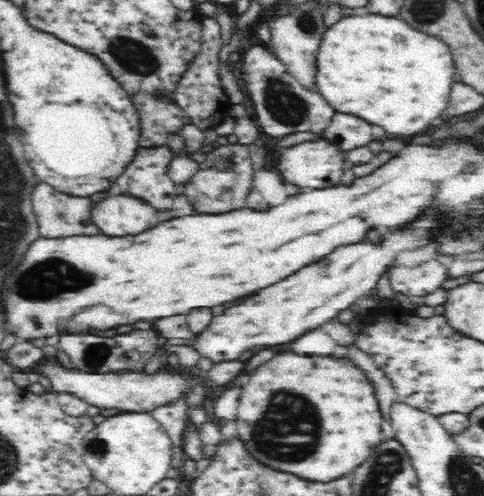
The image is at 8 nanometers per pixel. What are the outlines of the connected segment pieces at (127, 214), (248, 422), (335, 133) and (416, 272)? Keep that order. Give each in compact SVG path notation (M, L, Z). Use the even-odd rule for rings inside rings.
M112 196L96 202L92 220L108 236L134 236L160 222L156 208L132 196Z
M284 352L284 354L278 354L274 360L270 360L266 366L254 370L250 374L250 380L244 384L242 388L242 396L240 396L240 404L237 412L238 418L238 434L240 438L244 440L244 444L248 444L250 452L258 456L258 460L262 464L268 464L276 470L282 470L282 472L292 472L296 476L304 476L306 480L334 480L334 478L340 478L340 476L348 476L344 474L344 468L354 470L358 468L358 464L362 464L366 458L372 454L372 450L376 448L382 442L382 412L380 412L380 404L378 404L378 398L376 398L376 390L372 386L372 382L368 380L366 372L360 370L350 358L332 358L332 356L300 356L296 352Z
M336 114L335 118L336 120L332 120L324 132L324 138L337 144L343 151L367 147L368 142L378 138L376 132L382 130L382 128L366 124L364 120L360 120L356 116Z
M438 260L426 262L418 268L398 266L396 272L390 272L390 282L394 291L398 290L410 298L419 299L434 290L438 290L448 278L448 268Z

